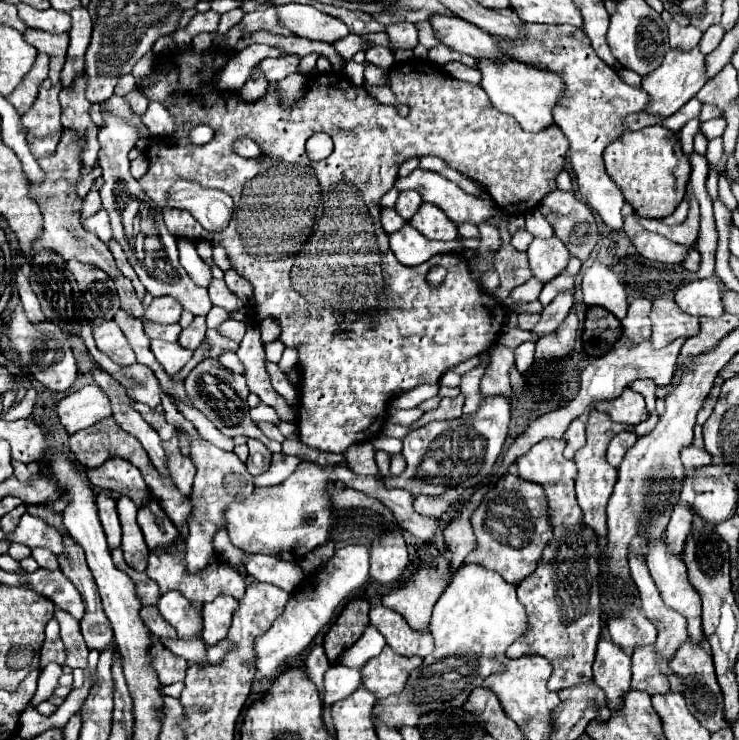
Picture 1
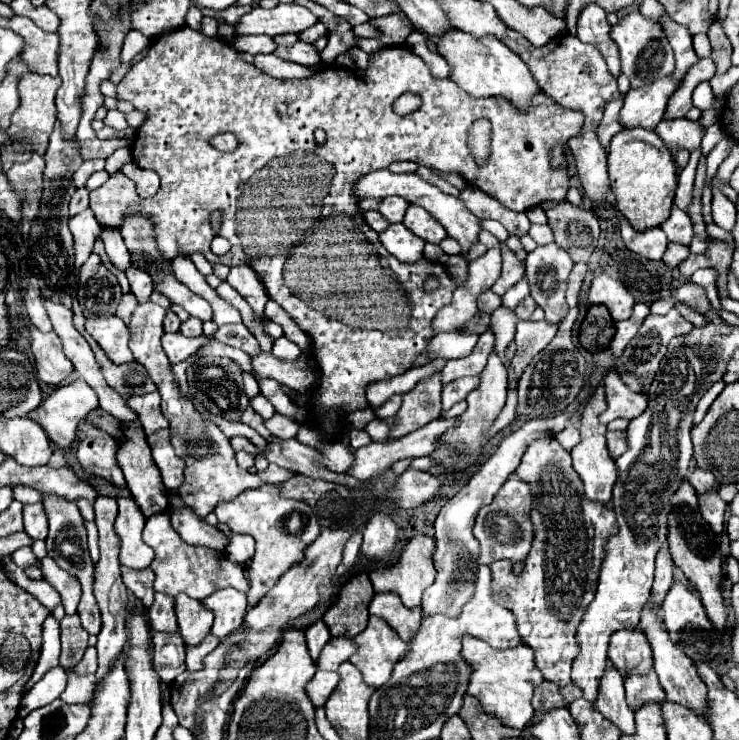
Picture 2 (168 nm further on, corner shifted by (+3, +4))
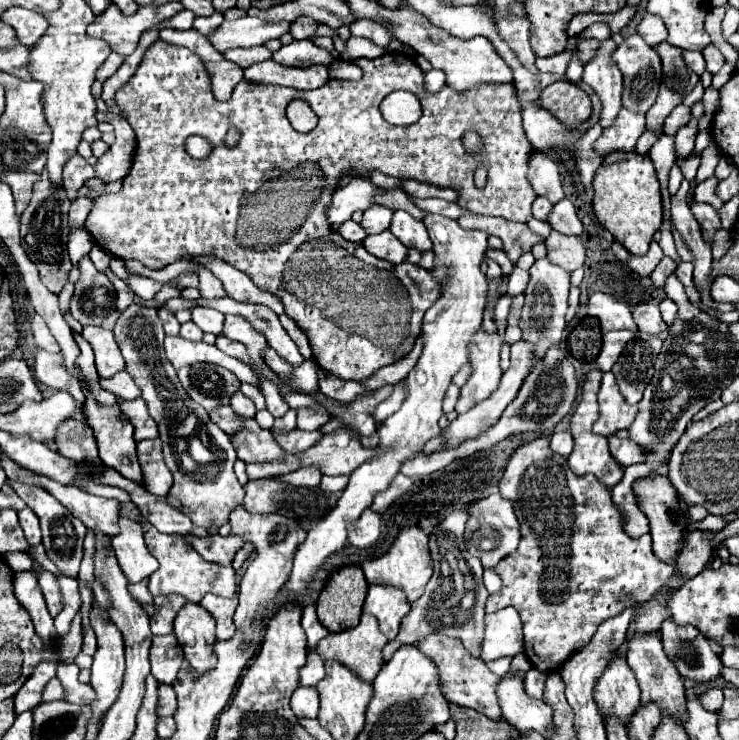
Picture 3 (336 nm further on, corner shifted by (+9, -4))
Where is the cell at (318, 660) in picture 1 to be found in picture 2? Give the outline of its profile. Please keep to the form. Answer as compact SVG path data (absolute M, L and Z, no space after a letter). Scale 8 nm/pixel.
M322 620L312 624L306 630L306 642L308 642L308 650L310 650L310 656L314 658L314 662L318 662L318 656L320 656L320 652L328 640L330 640L330 632Z

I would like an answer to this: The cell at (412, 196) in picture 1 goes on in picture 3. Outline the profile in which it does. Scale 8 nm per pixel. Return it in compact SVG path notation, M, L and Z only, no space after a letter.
M372 206L372 208L364 210L364 218L362 218L360 226L366 230L366 234L380 234L390 226L392 214L394 212L384 206Z

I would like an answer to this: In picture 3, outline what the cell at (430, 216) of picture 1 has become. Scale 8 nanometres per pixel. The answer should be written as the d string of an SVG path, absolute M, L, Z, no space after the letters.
M398 210L394 212L392 216L392 222L390 222L390 232L406 246L406 248L416 248L420 252L424 250L432 250L432 242L428 238L428 232L426 232L426 226L424 222L408 216L408 212L404 210Z

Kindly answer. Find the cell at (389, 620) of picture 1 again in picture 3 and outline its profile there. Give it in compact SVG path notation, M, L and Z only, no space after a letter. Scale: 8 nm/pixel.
M370 584L362 610L366 614L374 614L380 622L380 630L388 640L392 640L398 634L404 614L408 614L410 610L410 602L406 600L404 590L400 590L398 586Z

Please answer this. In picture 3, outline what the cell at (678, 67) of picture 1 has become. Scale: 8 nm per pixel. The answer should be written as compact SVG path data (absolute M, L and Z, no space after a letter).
M626 108L620 110L618 118L610 128L602 132L602 136L594 142L594 150L604 158L612 152L630 152L634 150L640 134L646 130L644 114L634 114Z

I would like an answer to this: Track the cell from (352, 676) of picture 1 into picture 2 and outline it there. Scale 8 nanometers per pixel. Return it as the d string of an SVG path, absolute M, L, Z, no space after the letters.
M316 670L314 678L306 684L306 692L312 700L314 706L324 706L326 700L330 698L330 694L334 692L334 688L340 682L340 674L338 672L328 672L328 670Z

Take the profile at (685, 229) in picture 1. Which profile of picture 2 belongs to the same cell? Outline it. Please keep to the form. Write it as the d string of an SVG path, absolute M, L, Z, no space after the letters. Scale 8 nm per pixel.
M670 242L670 244L668 244L668 250L666 250L666 254L664 254L664 258L662 258L662 260L664 260L668 266L678 266L678 264L688 256L688 254L690 254L688 246Z

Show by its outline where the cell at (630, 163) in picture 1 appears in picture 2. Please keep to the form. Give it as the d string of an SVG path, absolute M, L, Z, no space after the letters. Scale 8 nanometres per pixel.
M626 128L612 138L608 152L610 186L618 202L618 210L630 220L634 230L660 226L668 220L678 186L678 166L672 152L654 130Z

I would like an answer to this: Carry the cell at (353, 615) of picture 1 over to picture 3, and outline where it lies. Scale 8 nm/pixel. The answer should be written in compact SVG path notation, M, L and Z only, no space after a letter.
M344 566L330 574L318 598L318 620L330 632L358 626L368 582L360 566Z

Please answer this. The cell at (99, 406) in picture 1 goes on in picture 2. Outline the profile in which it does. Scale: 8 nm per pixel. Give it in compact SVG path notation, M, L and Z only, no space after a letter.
M76 380L56 388L32 412L32 418L46 430L56 446L70 450L70 442L74 440L80 420L94 408L98 408L96 392L84 380Z

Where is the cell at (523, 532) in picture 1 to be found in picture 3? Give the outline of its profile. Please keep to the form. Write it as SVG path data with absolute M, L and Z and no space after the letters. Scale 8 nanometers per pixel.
M490 494L484 496L468 506L468 522L466 522L466 532L464 540L468 546L468 552L476 558L480 558L484 568L494 568L504 556L512 554L520 542L520 524L516 520L516 514L512 510L512 502L500 498L500 494Z

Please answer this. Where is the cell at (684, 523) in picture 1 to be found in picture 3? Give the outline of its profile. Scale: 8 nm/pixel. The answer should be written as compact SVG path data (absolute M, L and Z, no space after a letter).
M634 634L632 640L628 640L626 662L632 668L632 672L636 674L636 680L640 684L642 704L646 706L648 702L654 702L664 716L670 716L676 722L684 722L686 714L688 714L686 712L686 694L684 694L684 690L686 690L684 678L678 674L674 662L670 662L666 652L662 650L660 636L658 634L644 634L644 636Z

